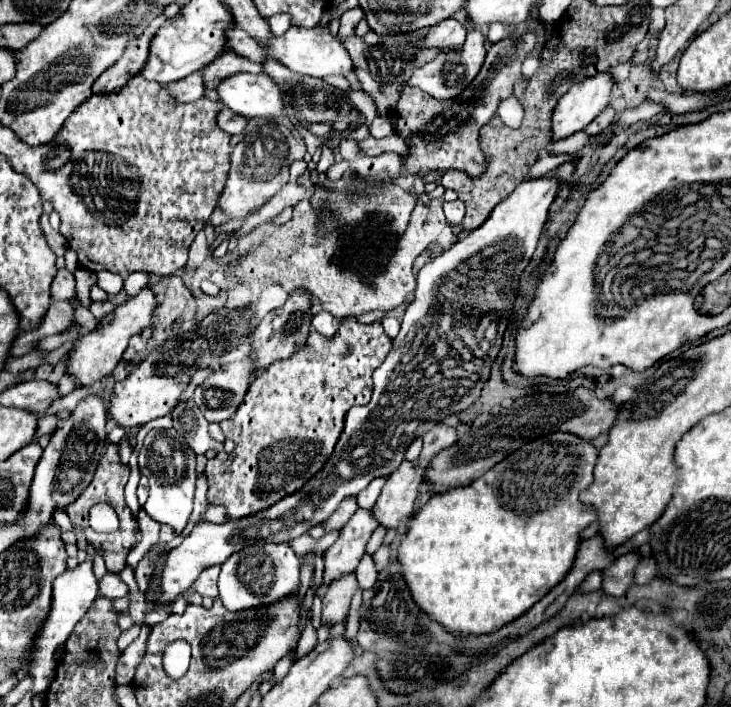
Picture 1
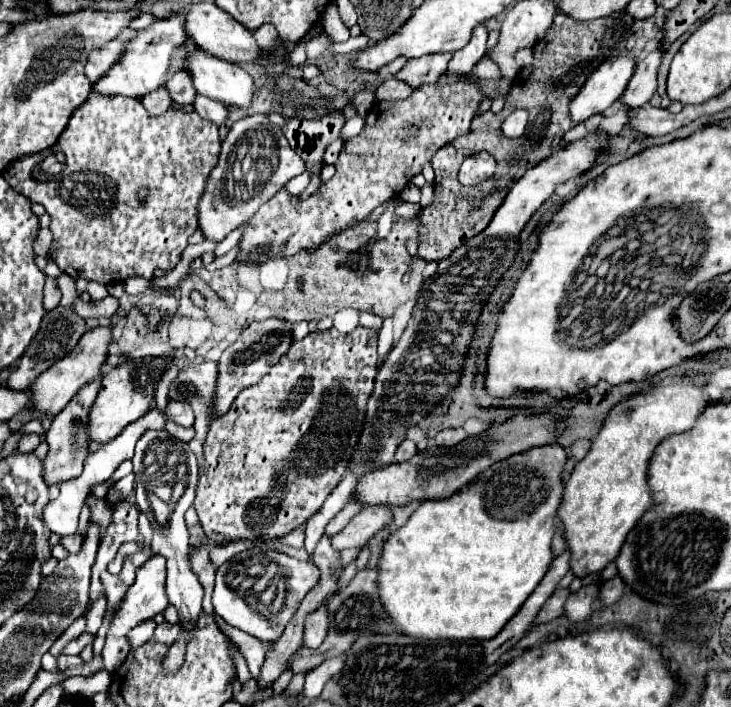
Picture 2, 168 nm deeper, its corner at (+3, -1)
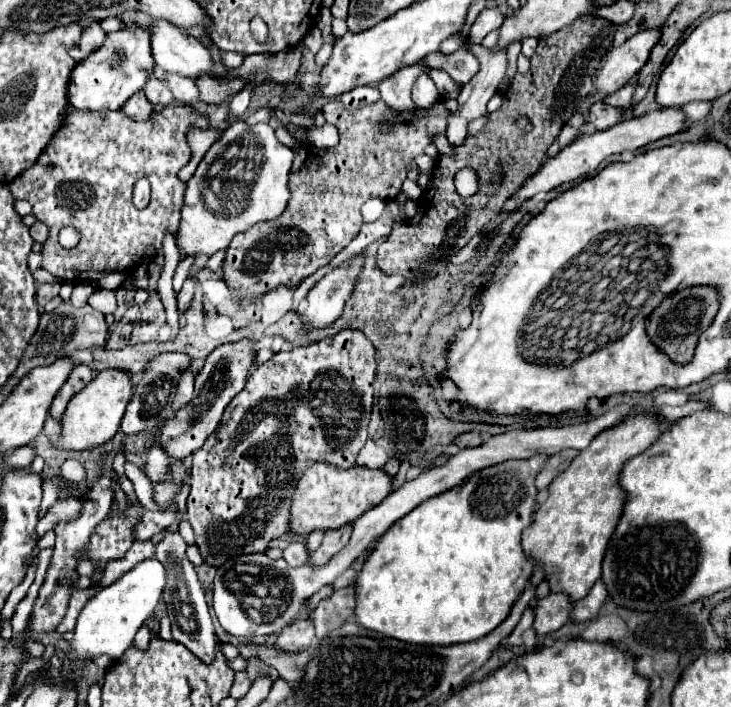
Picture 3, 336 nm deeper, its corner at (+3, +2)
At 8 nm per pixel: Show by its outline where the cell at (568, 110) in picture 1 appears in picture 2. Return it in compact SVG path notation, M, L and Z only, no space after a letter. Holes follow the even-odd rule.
M630 54L612 56L602 62L580 88L578 96L574 96L574 100L568 104L572 124L586 122L590 116L610 108L622 96L628 80L634 74L634 68L636 60Z

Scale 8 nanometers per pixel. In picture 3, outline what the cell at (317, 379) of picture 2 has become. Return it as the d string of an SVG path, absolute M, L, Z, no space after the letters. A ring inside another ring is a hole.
M342 329L332 339L324 339L320 343L312 343L308 347L294 347L288 353L278 353L268 363L256 367L250 373L244 389L224 409L224 415L222 415L222 421L220 421L216 433L210 435L206 439L206 443L202 445L202 449L198 449L192 455L194 457L192 459L192 481L190 481L192 489L188 495L186 519L190 521L190 525L194 529L194 537L196 537L196 545L200 549L200 555L204 557L204 561L210 567L220 567L228 559L234 559L234 557L244 555L244 553L262 553L272 539L278 539L280 535L288 533L288 511L290 511L290 497L294 493L294 485L296 485L298 477L304 473L304 469L308 469L312 463L328 463L328 465L336 465L340 469L354 467L354 459L368 439L366 427L370 421L372 401L374 401L374 373L376 373L376 359L374 359L372 343L364 337L364 333L352 331L352 329Z

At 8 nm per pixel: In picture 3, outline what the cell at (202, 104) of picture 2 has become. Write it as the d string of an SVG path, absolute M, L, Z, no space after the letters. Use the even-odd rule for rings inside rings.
M154 65L152 77L156 77L162 83L166 83L170 87L170 91L174 93L174 99L178 99L182 103L198 101L198 87L196 87L194 81L190 81L186 77L178 77L174 73L166 73L164 69L158 69L158 65Z

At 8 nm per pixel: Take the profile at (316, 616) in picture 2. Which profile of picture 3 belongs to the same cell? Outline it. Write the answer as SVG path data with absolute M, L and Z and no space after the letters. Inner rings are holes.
M298 619L286 625L282 633L278 635L274 647L284 653L300 653L302 649L308 649L314 643L314 623L312 619Z

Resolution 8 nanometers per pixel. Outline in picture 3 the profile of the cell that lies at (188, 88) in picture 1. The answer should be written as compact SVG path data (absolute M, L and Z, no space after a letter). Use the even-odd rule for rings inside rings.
M134 93L134 97L130 97L130 101L126 101L122 111L134 121L146 121L152 115L152 107L154 105L144 97L144 93Z

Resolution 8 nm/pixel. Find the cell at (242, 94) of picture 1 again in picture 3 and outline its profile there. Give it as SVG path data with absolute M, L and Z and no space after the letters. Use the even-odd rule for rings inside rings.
M154 19L146 29L150 29L150 47L156 65L190 79L210 73L210 51L184 29L162 19Z

